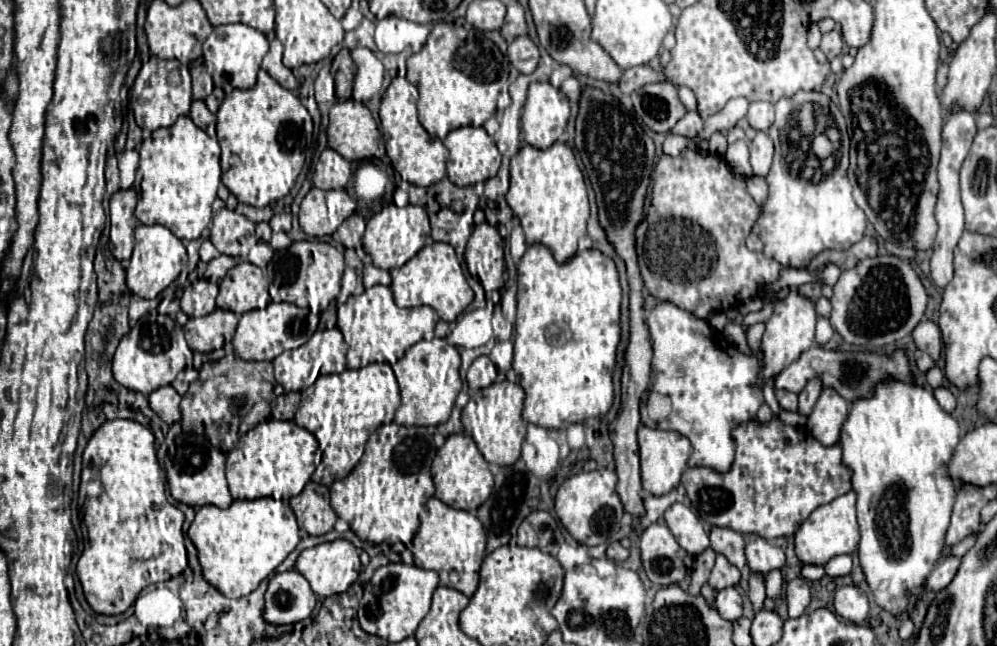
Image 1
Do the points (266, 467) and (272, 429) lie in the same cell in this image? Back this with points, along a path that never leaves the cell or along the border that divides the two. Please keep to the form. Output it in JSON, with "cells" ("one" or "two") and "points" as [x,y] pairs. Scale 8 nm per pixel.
{"cells":"one","points":[[264,459],[264,441],[271,435]]}

